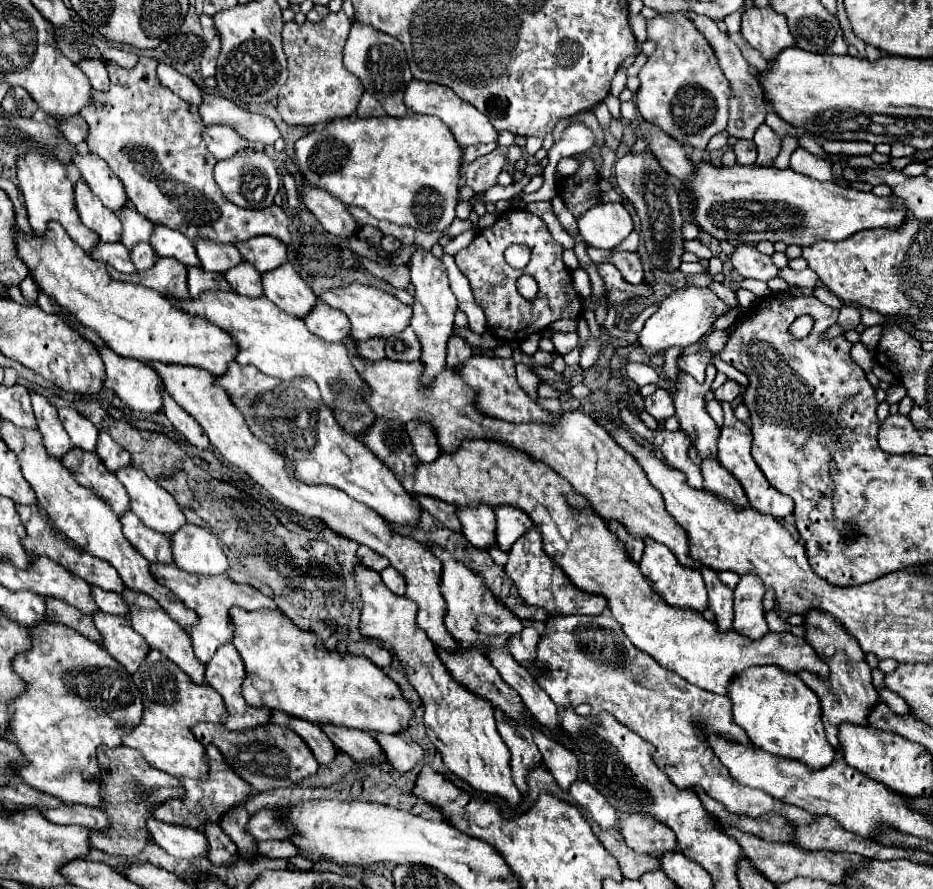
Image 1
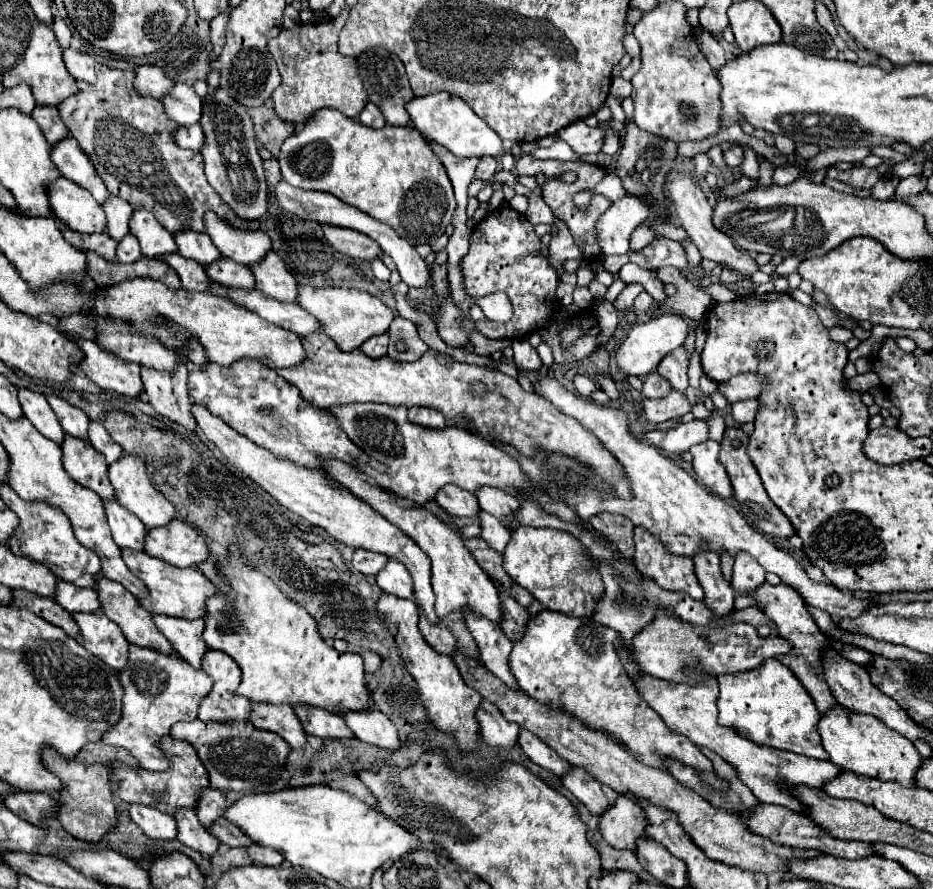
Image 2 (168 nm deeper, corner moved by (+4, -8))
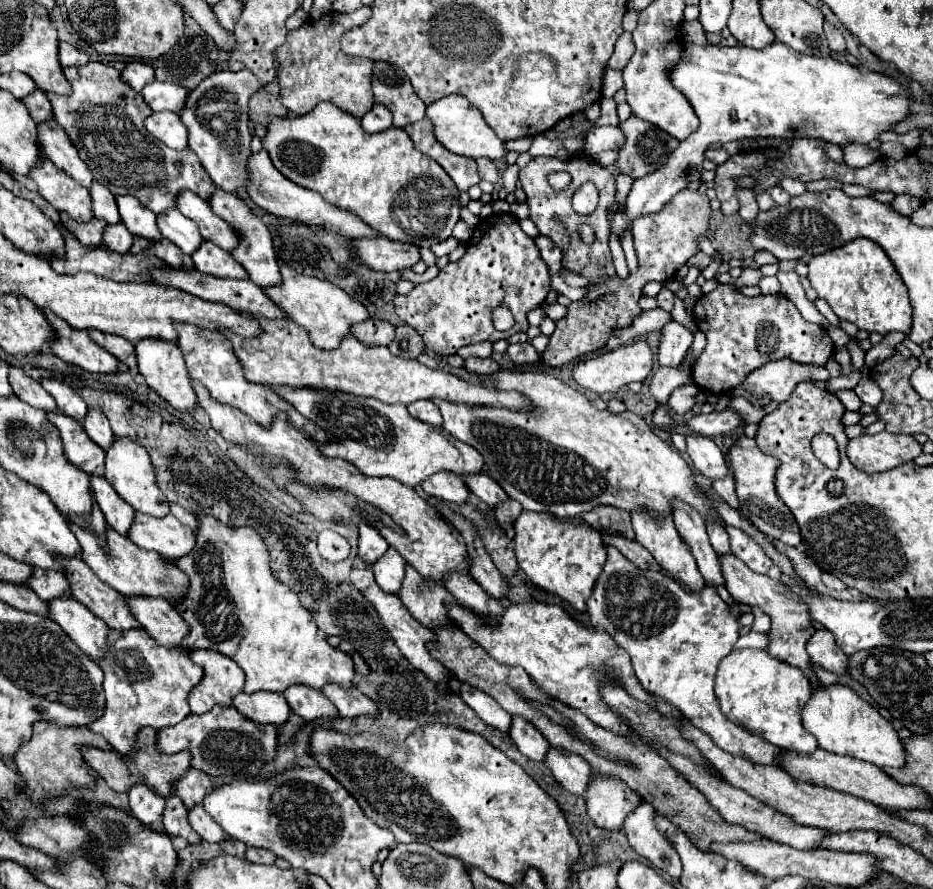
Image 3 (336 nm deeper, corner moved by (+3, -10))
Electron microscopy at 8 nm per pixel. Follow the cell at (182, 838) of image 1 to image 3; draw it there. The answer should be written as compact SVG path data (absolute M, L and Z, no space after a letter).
M133 784L129 788L129 808L135 818L139 818L143 824L157 826L161 822L161 814L165 808L165 798L157 794L147 784Z

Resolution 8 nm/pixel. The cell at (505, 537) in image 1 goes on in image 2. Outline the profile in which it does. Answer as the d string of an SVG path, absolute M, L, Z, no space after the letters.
M480 488L480 492L476 492L480 508L488 514L492 514L494 518L500 520L500 524L508 530L514 532L518 528L516 524L516 512L520 510L520 502L516 496L508 496L506 492L500 492L496 488Z

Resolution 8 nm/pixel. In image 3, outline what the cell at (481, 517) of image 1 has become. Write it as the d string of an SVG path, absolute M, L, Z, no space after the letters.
M437 472L429 478L425 478L425 482L421 482L421 488L431 494L437 496L445 502L465 502L469 498L469 490L463 482L463 476L453 474L453 472Z

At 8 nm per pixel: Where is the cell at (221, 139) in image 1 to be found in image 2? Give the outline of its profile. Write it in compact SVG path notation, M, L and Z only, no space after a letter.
M200 124L180 126L176 132L176 144L180 144L180 148L200 152L204 148L204 130L200 128Z

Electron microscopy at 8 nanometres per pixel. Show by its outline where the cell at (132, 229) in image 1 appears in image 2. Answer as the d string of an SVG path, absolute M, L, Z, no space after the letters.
M110 196L104 204L104 212L108 216L108 234L112 240L120 242L130 234L130 218L134 214L134 208L126 200Z

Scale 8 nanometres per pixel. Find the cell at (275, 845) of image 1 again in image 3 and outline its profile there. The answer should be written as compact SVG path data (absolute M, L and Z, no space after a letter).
M247 848L245 858L249 862L255 862L255 864L273 864L277 856L273 852L269 852L269 850L263 850L263 848Z

